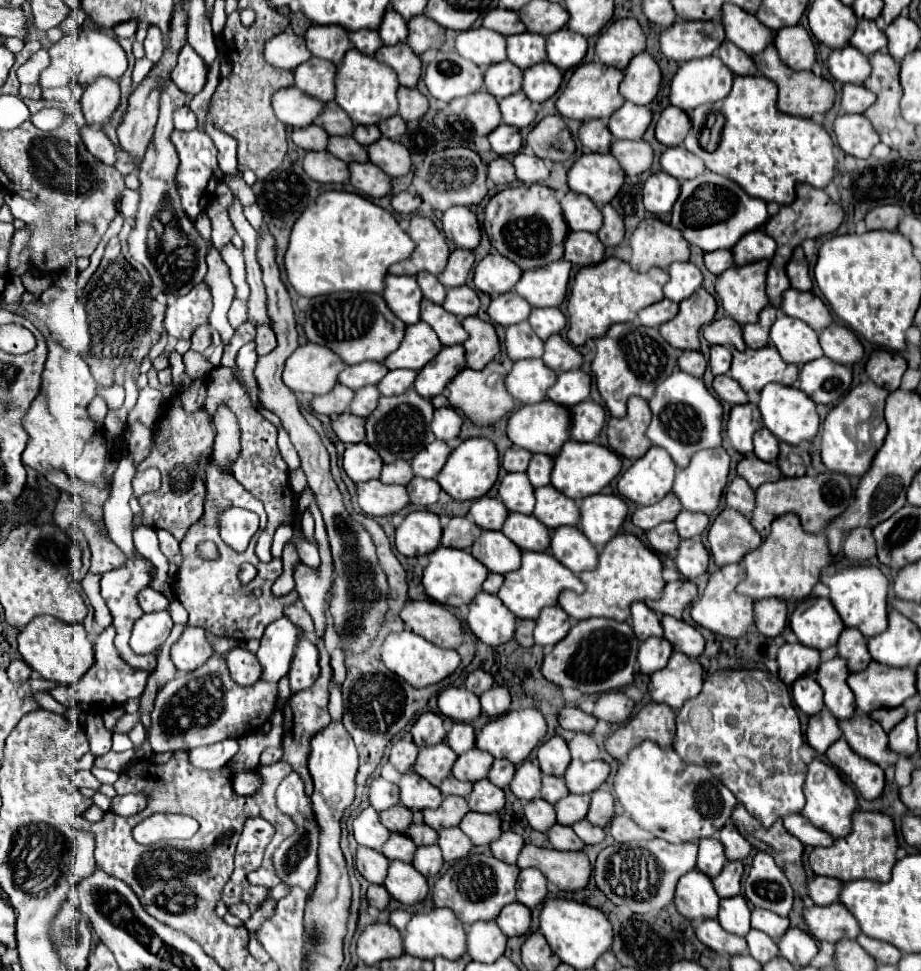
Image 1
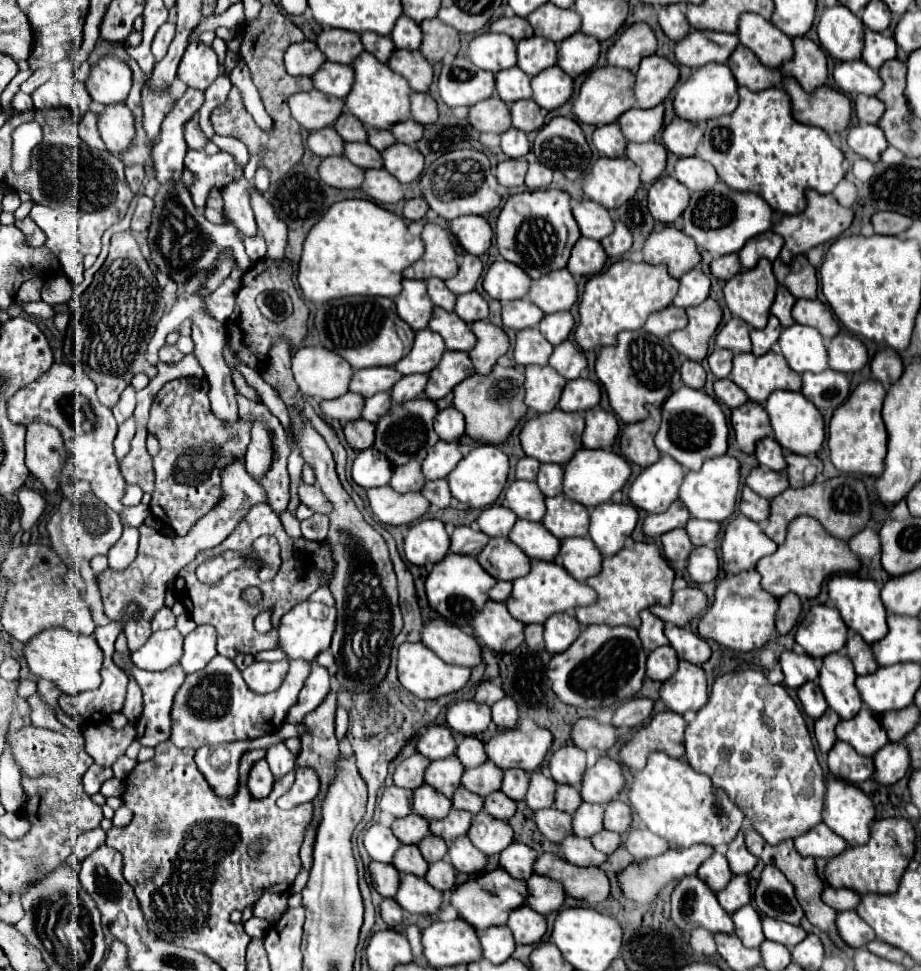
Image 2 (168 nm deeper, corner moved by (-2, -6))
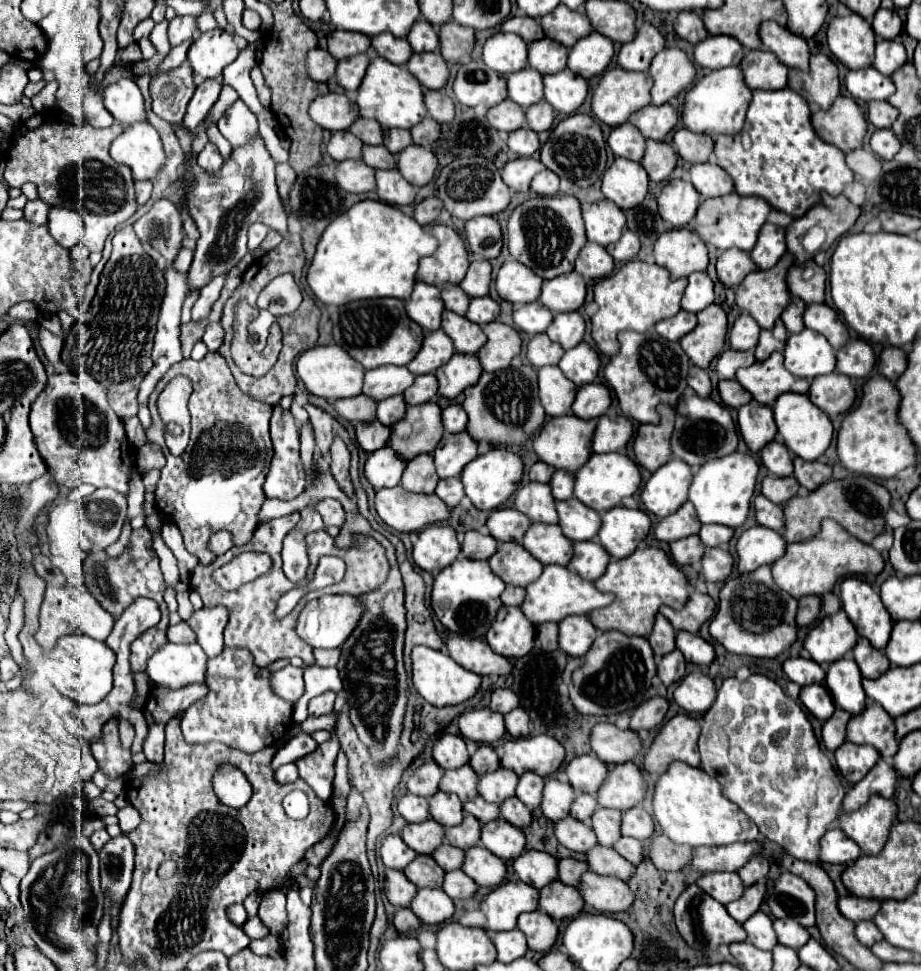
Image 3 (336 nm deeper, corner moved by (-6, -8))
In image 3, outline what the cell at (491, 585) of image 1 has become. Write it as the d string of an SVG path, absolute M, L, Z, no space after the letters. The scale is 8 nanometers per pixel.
M507 585L507 589L501 595L503 605L521 605L525 599L525 589L523 587L515 587L515 585Z

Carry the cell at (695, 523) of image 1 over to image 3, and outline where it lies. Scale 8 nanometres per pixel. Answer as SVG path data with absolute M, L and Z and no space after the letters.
M703 525L699 531L699 537L707 547L719 547L731 541L733 529L727 529L725 525Z

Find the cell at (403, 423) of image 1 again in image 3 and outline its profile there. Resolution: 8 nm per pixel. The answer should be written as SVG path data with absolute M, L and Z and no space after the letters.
M423 403L407 409L405 421L411 425L411 435L391 435L389 447L393 447L403 459L413 459L421 453L433 453L435 445L443 437L443 421L441 409L437 403Z

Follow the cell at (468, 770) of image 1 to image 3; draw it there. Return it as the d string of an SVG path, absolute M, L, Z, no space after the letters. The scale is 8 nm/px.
M497 769L493 773L487 773L479 779L479 795L487 803L501 805L507 797L515 795L515 785L517 785L517 775L509 769Z

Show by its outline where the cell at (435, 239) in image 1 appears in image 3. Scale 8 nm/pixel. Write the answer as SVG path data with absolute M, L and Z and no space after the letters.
M433 225L431 231L439 239L439 249L419 261L417 281L437 287L443 283L461 283L469 267L469 253L463 239L447 225Z

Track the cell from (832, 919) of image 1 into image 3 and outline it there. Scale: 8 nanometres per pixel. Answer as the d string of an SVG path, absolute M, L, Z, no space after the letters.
M861 921L861 923L857 923L857 925L855 925L855 935L857 935L857 939L859 939L865 947L871 947L871 945L875 943L875 939L877 939L877 943L883 941L883 935L879 933L879 929L877 929L877 937L875 937L875 923L871 923L871 921Z

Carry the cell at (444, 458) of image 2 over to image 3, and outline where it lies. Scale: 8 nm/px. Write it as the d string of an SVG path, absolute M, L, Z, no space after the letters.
M467 431L455 435L445 433L433 451L433 457L441 479L459 477L463 467L477 457L477 441L473 441Z

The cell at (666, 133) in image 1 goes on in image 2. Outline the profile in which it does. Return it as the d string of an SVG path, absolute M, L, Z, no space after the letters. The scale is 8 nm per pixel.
M675 117L663 129L661 137L663 137L663 145L677 157L691 157L695 155L695 149L703 137L703 131L699 123L687 123L685 119Z

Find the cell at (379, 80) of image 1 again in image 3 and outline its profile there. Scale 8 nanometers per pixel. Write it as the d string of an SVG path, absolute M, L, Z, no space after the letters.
M373 55L355 103L359 105L363 117L377 119L383 129L411 129L427 115L427 107L423 103L423 87L419 85L419 81L415 81L411 73L407 73L407 67L393 65L379 55Z

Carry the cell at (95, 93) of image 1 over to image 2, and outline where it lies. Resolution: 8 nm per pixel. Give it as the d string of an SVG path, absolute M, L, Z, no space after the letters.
M125 103L107 105L97 115L99 115L99 133L107 149L115 155L127 151L131 137L135 135L135 127L133 127L133 115L125 107Z

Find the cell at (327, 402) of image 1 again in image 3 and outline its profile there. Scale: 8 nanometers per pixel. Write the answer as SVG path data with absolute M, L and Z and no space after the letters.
M357 395L351 399L339 399L335 403L335 409L341 417L345 417L351 423L369 423L375 419L377 401L367 395Z

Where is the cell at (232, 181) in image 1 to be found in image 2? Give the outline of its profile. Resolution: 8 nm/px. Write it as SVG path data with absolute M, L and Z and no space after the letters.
M215 134L212 137L213 143L215 143L221 150L232 154L237 162L241 162L241 166L245 168L249 161L249 153L246 146L233 137L225 137Z

